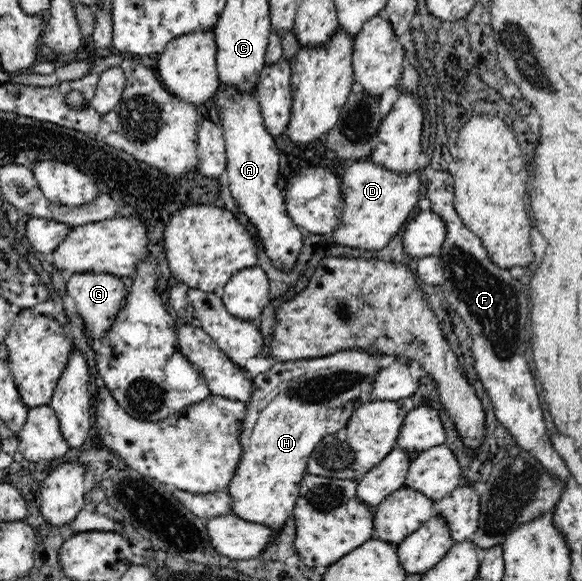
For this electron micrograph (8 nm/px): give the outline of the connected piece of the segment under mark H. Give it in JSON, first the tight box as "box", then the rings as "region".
{"box":[228,348,382,530],"region":[[[344,348],[328,356],[276,362],[268,372],[253,378],[255,389],[247,402],[247,411],[240,435],[242,458],[228,492],[232,497],[232,511],[242,520],[269,524],[280,530],[293,516],[302,480],[307,475],[309,458],[319,442],[328,435],[335,435],[346,426],[350,416],[361,404],[374,399],[373,382],[379,370],[377,358],[382,354],[365,348]]]}

